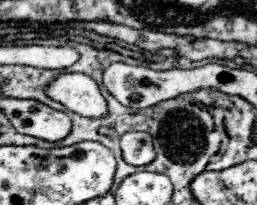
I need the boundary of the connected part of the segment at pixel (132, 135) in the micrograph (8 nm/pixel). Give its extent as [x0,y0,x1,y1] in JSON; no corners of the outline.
[122,132,156,166]

